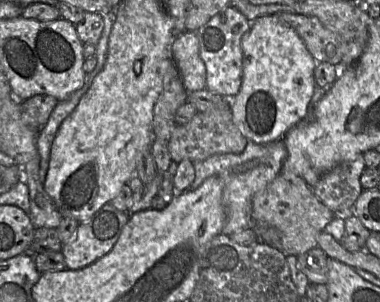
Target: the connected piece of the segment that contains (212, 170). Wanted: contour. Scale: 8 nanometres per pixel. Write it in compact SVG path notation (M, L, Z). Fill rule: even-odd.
M283 139L270 143L256 143L248 140L245 150L239 154L216 154L205 160L193 161L195 180L190 189L198 188L210 176L219 176L224 180L226 221L221 234L230 236L238 231L253 227L253 198L281 173L287 155Z

